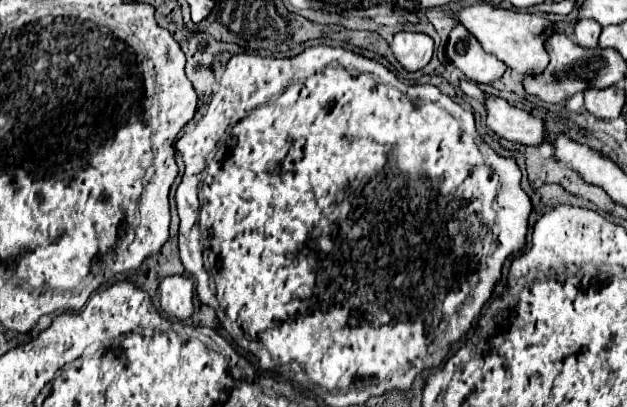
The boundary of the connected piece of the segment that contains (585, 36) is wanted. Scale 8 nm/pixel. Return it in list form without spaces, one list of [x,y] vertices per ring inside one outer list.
[[[578,20],[576,24],[576,44],[582,48],[596,48],[602,26],[596,20]]]

